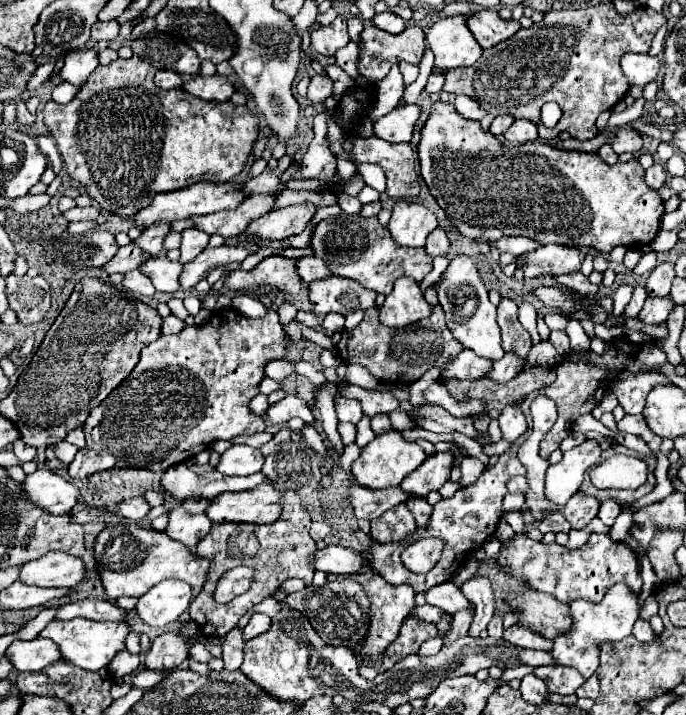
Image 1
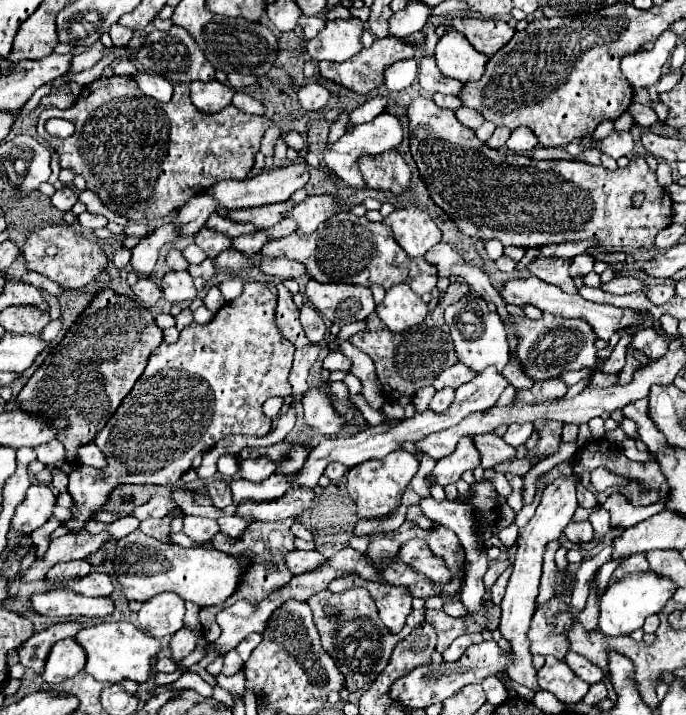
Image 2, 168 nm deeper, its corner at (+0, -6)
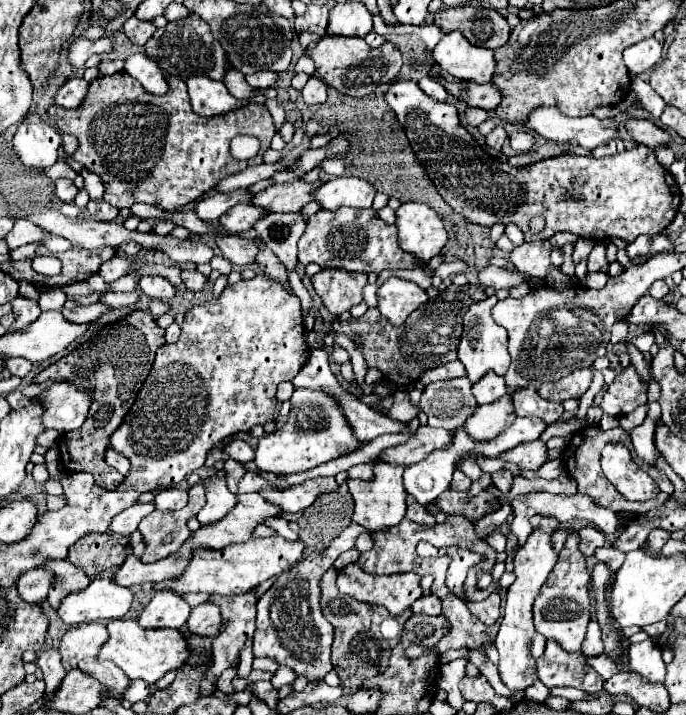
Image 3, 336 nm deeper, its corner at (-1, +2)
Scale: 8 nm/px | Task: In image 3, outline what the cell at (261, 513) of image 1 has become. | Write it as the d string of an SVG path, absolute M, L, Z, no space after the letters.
M317 477L317 479L309 479L301 485L289 487L289 489L275 489L275 487L267 487L263 491L259 491L263 495L265 501L281 507L287 513L297 513L307 509L317 495L321 493L329 493L335 491L339 485L335 483L333 477Z

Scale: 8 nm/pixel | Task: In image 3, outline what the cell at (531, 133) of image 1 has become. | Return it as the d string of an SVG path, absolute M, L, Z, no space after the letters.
M515 131L511 133L511 147L517 151L517 153L523 153L523 151L529 151L535 143L535 137L529 133L529 131Z

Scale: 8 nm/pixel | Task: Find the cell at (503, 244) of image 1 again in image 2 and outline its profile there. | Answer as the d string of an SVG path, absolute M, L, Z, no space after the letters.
M586 239L578 242L560 243L560 245L546 245L540 251L548 257L560 257L560 259L568 259L574 255L580 255L584 249L595 247L598 244L594 240Z

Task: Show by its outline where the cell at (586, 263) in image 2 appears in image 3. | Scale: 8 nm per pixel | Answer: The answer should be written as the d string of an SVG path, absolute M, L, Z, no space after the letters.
M595 243L593 251L587 257L587 267L589 267L589 271L603 271L603 273L607 273L609 263L605 259L605 245L603 243Z

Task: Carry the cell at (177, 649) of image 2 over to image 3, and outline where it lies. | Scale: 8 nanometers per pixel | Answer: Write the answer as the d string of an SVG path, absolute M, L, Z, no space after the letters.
M203 603L191 609L191 615L187 619L189 633L201 637L215 637L219 633L219 625L221 625L221 613L219 607L213 603Z

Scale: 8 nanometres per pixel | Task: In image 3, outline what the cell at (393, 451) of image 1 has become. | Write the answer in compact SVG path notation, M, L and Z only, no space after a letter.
M375 461L373 463L373 479L363 481L363 479L349 479L349 491L355 499L355 513L353 521L363 525L367 531L379 531L397 525L405 517L405 499L407 491L403 487L403 465L391 465L385 461Z

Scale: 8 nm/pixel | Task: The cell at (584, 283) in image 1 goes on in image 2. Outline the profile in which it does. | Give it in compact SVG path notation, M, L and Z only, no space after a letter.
M538 255L532 263L528 263L528 271L536 275L538 279L560 287L566 293L576 293L576 285L568 273L572 259L556 259L556 257L544 257Z

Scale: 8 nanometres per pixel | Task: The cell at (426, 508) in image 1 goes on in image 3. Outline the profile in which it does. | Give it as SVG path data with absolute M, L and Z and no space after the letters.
M413 495L407 497L407 513L405 513L405 517L411 519L411 521L415 521L415 523L435 525L435 517L431 513L427 513L427 509L423 505L419 505Z

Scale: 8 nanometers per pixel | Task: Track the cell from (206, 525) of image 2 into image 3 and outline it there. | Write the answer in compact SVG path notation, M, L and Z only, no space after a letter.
M225 481L213 483L207 487L207 503L197 513L197 519L203 527L217 523L219 519L223 519L223 515L227 515L227 511L231 511L231 507L235 507L235 503L237 503L237 495L229 493Z

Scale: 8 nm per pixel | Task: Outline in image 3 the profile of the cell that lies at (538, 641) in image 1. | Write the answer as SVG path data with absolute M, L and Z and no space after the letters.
M573 533L567 537L559 561L549 573L545 585L541 587L539 597L533 603L535 615L535 631L547 639L557 641L565 651L581 651L581 643L585 639L587 621L589 621L589 571L585 563L585 555L579 551L579 537Z

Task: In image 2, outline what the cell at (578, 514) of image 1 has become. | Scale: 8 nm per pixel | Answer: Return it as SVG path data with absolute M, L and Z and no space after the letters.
M582 521L582 523L570 523L566 529L564 529L564 535L566 535L566 539L568 541L572 541L572 543L588 543L588 541L592 541L592 537L594 537L594 529L590 527L590 523L588 521Z

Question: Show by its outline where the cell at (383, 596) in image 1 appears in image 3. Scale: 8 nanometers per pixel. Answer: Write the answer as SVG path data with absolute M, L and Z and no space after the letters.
M351 563L343 569L337 571L337 589L341 593L353 595L359 601L369 601L369 603L379 603L383 605L391 615L401 615L405 609L409 609L413 605L415 599L419 599L423 595L421 587L419 587L419 575L415 573L397 573L397 575L371 575L365 573L357 563Z

